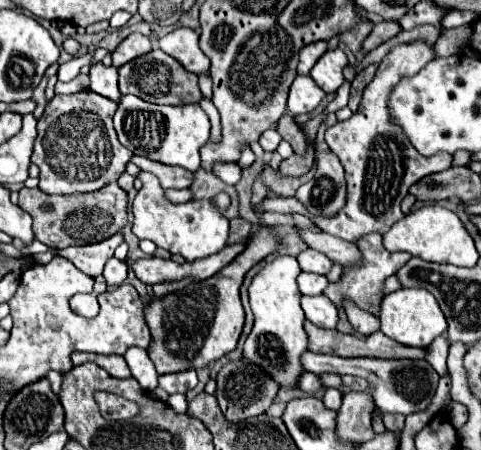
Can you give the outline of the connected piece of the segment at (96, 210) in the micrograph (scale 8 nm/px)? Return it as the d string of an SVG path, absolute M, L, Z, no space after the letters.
M109 183L93 193L73 193L73 195L47 195L39 187L19 191L19 207L33 217L33 233L41 243L65 249L69 245L99 243L127 225L127 193L117 185Z

